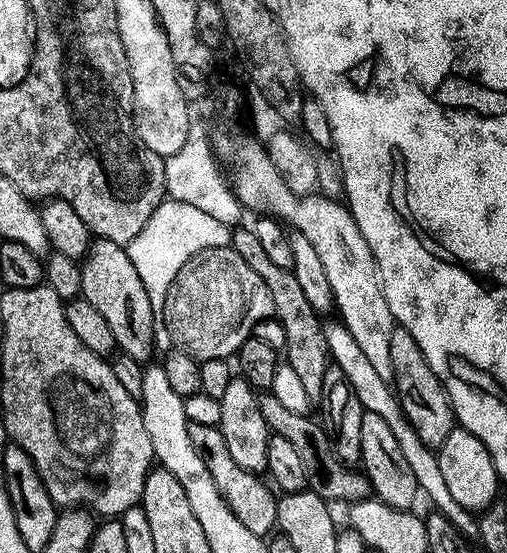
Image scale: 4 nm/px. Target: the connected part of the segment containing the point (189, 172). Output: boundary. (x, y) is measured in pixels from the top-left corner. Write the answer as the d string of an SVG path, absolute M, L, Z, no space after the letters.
M199 122L193 123L185 133L184 144L180 150L165 159L166 186L171 201L188 204L206 214L227 216L234 205L234 194L218 168L220 167L215 154L215 147L208 128Z

